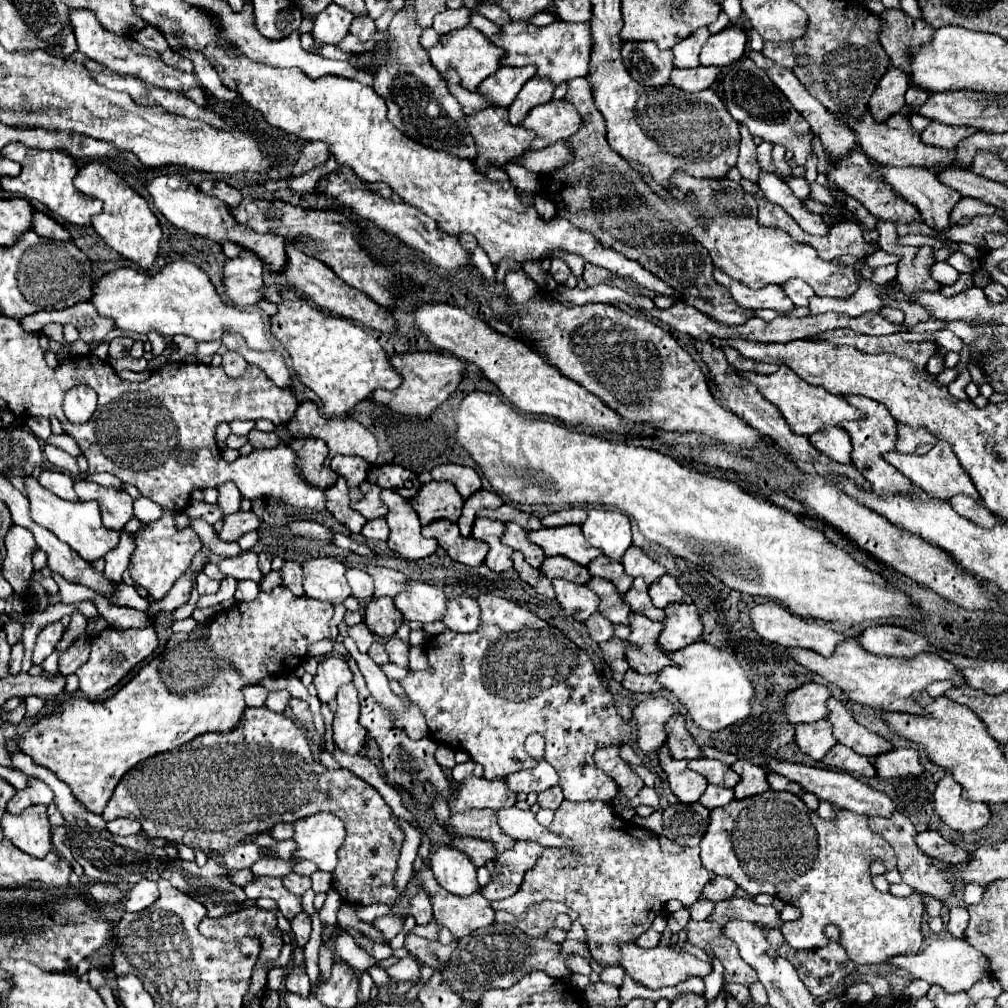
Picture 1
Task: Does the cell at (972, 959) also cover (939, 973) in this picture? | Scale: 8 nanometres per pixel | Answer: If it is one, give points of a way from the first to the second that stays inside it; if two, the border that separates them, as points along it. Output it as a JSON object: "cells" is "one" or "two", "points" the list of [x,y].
{"cells":"one","points":[[954,959]]}

